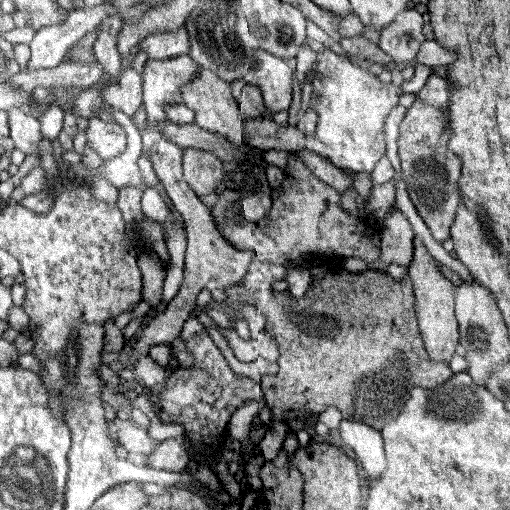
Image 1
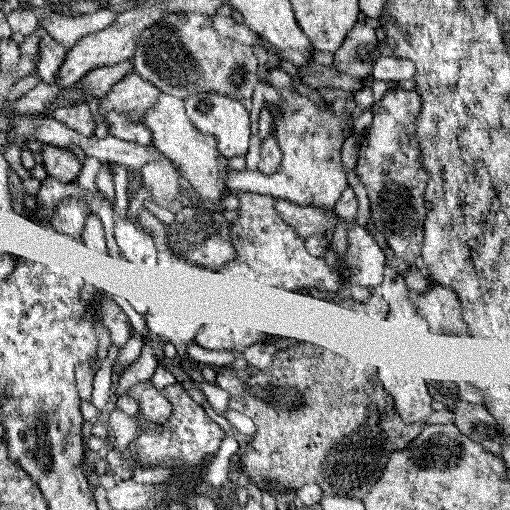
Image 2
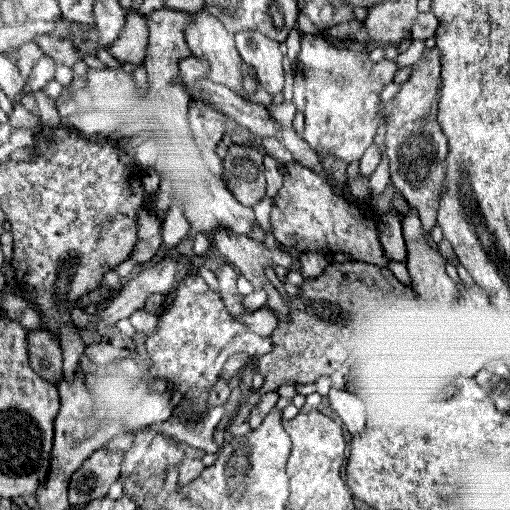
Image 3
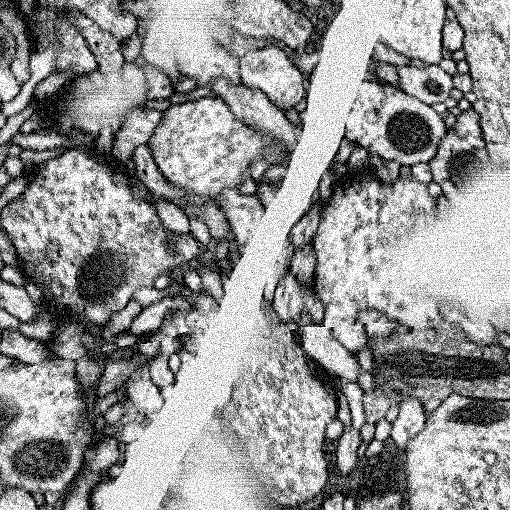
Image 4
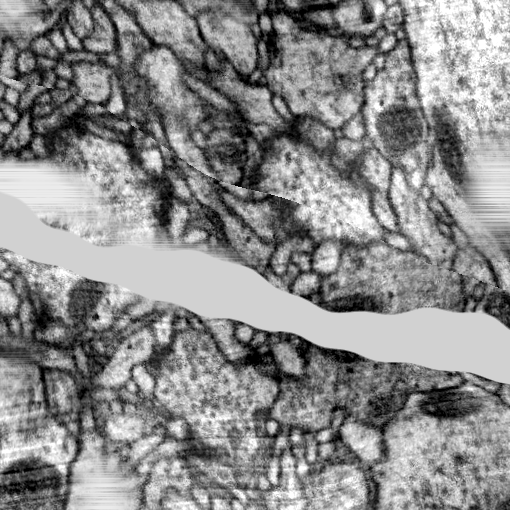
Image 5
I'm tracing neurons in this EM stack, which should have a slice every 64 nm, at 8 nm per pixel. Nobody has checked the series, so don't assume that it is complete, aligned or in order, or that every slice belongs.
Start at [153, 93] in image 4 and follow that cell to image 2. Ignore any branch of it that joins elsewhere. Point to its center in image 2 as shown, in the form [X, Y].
[78, 116]

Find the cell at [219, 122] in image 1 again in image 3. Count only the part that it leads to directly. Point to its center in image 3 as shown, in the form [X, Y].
[207, 36]

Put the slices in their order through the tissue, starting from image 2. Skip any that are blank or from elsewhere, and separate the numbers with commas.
2, 1, 3, 5, 4

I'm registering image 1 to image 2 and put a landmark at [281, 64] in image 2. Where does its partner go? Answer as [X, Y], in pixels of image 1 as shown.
[327, 35]

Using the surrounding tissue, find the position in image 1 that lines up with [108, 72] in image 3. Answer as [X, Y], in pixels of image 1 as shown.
[112, 121]

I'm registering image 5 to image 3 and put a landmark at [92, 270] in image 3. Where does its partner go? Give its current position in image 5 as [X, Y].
[103, 312]

